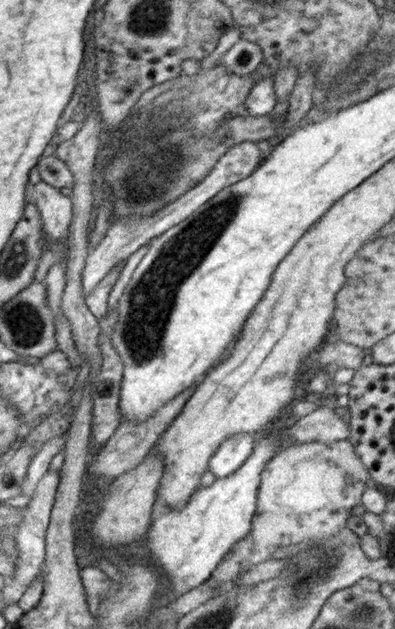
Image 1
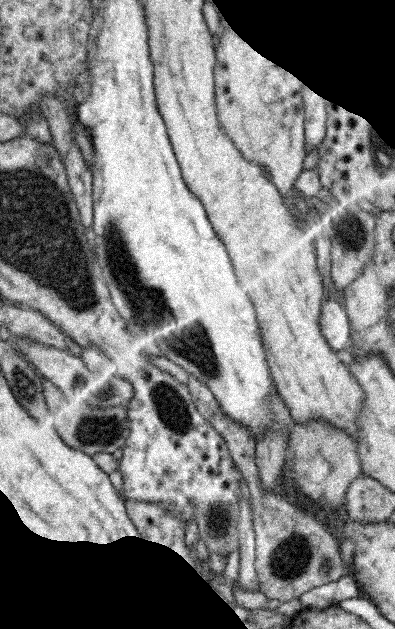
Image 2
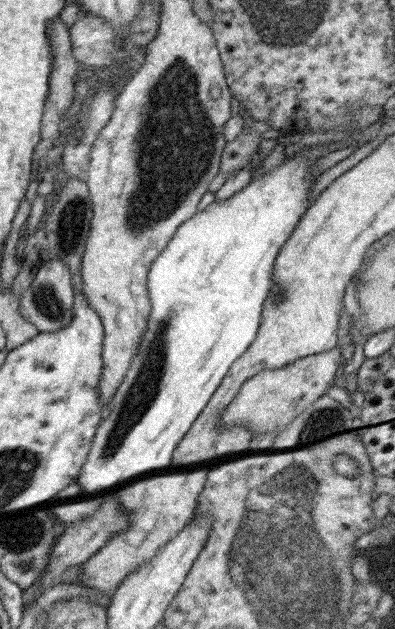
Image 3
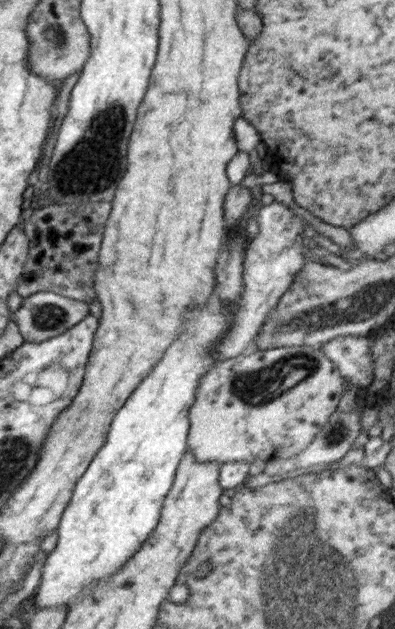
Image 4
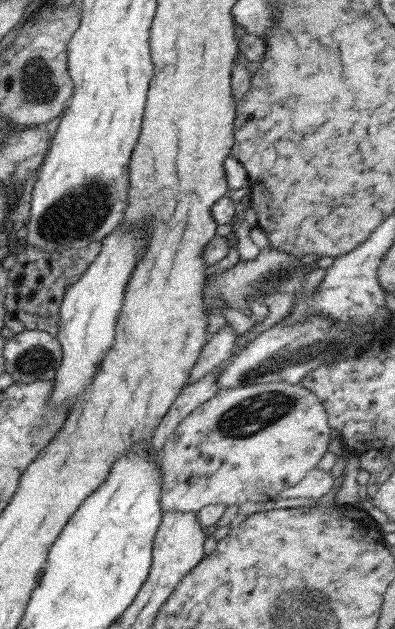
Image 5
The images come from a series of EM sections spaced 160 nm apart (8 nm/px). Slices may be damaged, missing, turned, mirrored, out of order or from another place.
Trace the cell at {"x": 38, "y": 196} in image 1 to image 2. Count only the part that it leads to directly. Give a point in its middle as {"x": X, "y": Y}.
{"x": 67, "y": 371}

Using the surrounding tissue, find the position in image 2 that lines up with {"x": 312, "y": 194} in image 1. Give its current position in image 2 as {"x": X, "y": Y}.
{"x": 137, "y": 117}

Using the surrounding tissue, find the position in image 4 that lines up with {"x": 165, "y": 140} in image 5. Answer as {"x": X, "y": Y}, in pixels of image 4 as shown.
{"x": 179, "y": 103}

